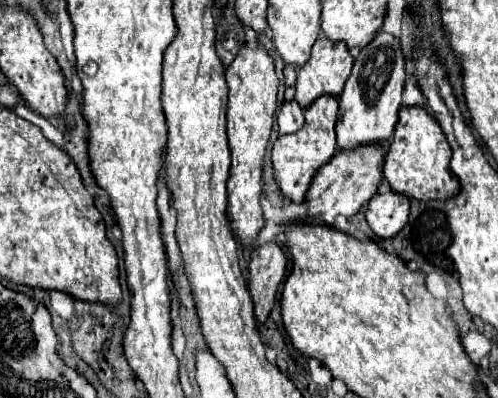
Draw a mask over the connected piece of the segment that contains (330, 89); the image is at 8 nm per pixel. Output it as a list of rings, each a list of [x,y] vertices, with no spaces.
[[[318,39],[310,61],[298,69],[296,101],[302,109],[310,107],[322,95],[340,95],[350,77],[354,57],[344,43]]]

